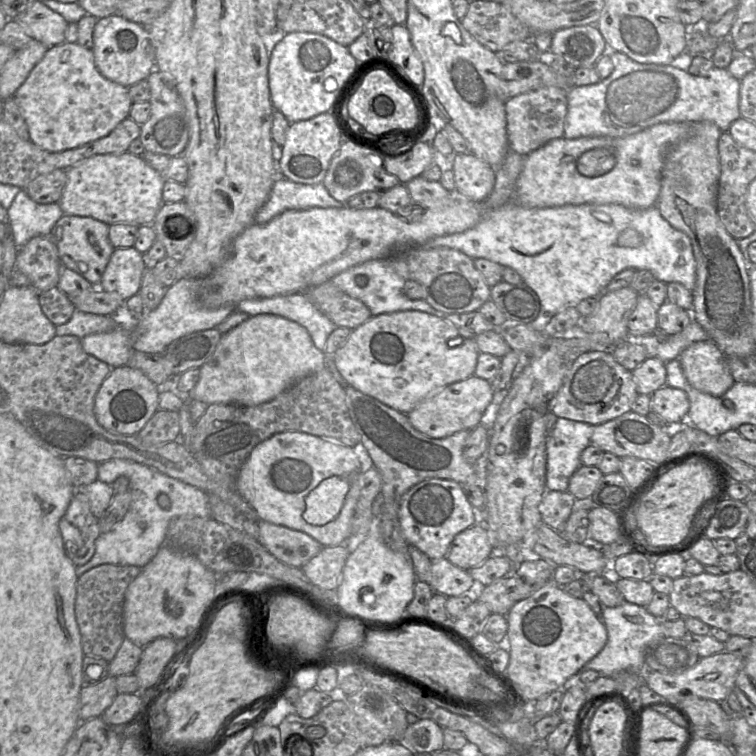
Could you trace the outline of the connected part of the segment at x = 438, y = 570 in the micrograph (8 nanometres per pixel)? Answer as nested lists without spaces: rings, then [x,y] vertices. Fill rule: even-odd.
[[[446,557],[432,560],[429,585],[446,597],[471,594],[477,589],[469,571],[455,566]]]

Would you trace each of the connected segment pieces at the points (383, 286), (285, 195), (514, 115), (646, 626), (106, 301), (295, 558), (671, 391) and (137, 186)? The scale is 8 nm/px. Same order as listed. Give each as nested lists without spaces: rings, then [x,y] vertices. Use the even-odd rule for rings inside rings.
[[[393,257],[368,260],[339,273],[330,281],[350,297],[364,303],[369,308],[372,316],[398,311],[416,310],[445,320],[447,314],[434,309],[425,299],[412,300],[404,294],[403,288],[406,280],[393,270]]]
[[[282,176],[276,178],[269,197],[255,215],[255,223],[266,224],[287,210],[305,210],[309,208],[341,207],[323,183],[301,184]]]
[[[553,86],[528,91],[506,100],[506,131],[509,151],[526,156],[547,142],[563,137],[567,110],[567,90]]]
[[[624,601],[617,607],[603,607],[601,619],[607,629],[607,643],[604,648],[589,662],[587,662],[575,675],[570,677],[563,685],[564,691],[574,684],[579,683],[581,674],[588,670],[597,671],[600,675],[611,676],[617,672],[634,672],[635,674],[645,674],[646,664],[645,655],[649,645],[665,638],[663,633],[662,620],[653,616],[646,607],[642,607],[627,601]]]
[[[96,287],[68,298],[77,310],[101,315],[113,315],[125,302],[117,292],[106,292]]]
[[[258,521],[259,542],[279,561],[301,568],[319,553],[322,545],[301,531]]]
[[[664,385],[651,394],[650,411],[658,414],[669,425],[679,426],[687,419],[687,413],[690,407],[687,394],[678,388]]]
[[[128,151],[94,155],[68,169],[67,183],[58,201],[66,215],[87,216],[108,225],[126,223],[140,226],[152,225],[163,203],[163,173],[150,167],[140,155]]]

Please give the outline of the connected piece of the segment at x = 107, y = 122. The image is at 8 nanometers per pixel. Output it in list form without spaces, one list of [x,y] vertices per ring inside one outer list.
[[[64,42],[59,45],[54,45],[48,47],[47,52],[40,62],[32,69],[30,74],[24,83],[18,88],[14,96],[15,101],[20,109],[22,116],[28,126],[28,131],[30,135],[30,141],[33,142],[38,147],[50,151],[50,152],[61,152],[64,150],[74,149],[83,146],[87,143],[96,141],[100,138],[107,136],[116,126],[129,117],[130,109],[133,102],[129,96],[129,90],[127,87],[115,83],[107,78],[105,78],[97,69],[94,61],[94,54],[91,49],[87,49],[76,43]]]

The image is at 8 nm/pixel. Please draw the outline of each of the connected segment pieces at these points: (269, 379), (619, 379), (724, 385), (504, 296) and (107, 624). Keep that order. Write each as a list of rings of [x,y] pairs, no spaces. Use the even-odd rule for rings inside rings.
[[[272,314],[249,317],[222,334],[211,357],[199,368],[199,380],[186,396],[210,404],[256,406],[268,402],[297,380],[327,367],[327,357],[317,349],[298,323]]]
[[[611,350],[588,351],[570,363],[562,385],[552,400],[551,412],[556,417],[595,426],[631,411],[637,395],[632,371],[620,365]]]
[[[709,339],[690,344],[678,360],[688,383],[703,393],[720,397],[735,383],[727,357]]]
[[[500,281],[491,287],[490,299],[505,315],[507,323],[530,324],[541,309],[538,295],[523,282],[510,284]]]
[[[101,564],[77,578],[75,617],[81,635],[84,655],[98,656],[108,663],[124,640],[123,602],[129,583],[141,568],[133,565]]]

